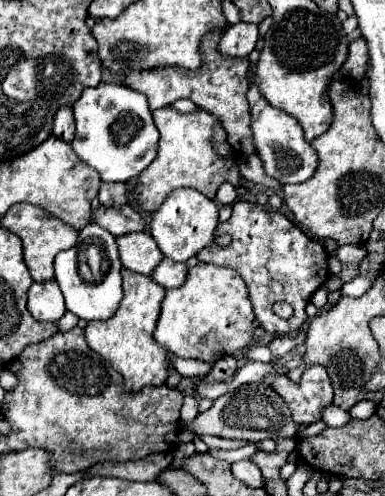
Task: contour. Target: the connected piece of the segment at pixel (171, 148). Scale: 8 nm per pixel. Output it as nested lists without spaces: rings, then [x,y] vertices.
[[[171,106],[159,108],[153,112],[153,120],[159,131],[157,156],[145,174],[137,180],[137,194],[141,208],[147,212],[155,212],[161,208],[165,198],[177,188],[195,188],[203,192],[207,198],[215,198],[221,184],[229,182],[235,188],[241,186],[239,160],[237,158],[221,158],[213,148],[215,128],[221,124],[217,116],[195,110],[195,112],[177,112]]]

